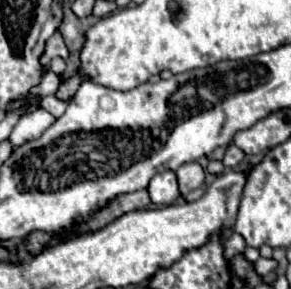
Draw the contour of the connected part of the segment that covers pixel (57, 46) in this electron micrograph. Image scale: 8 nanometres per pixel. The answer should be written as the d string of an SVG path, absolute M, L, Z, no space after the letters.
M55 32L55 34L47 40L47 50L45 50L45 54L43 54L43 64L47 66L47 64L49 64L53 58L57 58L57 56L61 56L63 60L69 58L69 48L65 46L65 42L63 42L63 38L61 38L59 32Z

